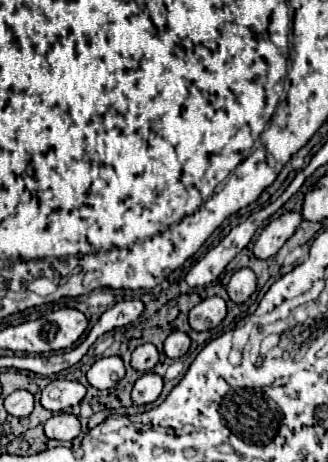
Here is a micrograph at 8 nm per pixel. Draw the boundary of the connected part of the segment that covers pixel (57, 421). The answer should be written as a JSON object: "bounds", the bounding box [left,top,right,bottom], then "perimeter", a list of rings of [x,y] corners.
{"bounds":[44,412,80,440],"perimeter":[[[60,412],[44,424],[44,432],[48,438],[54,440],[74,440],[80,434],[80,422],[74,414]]]}

